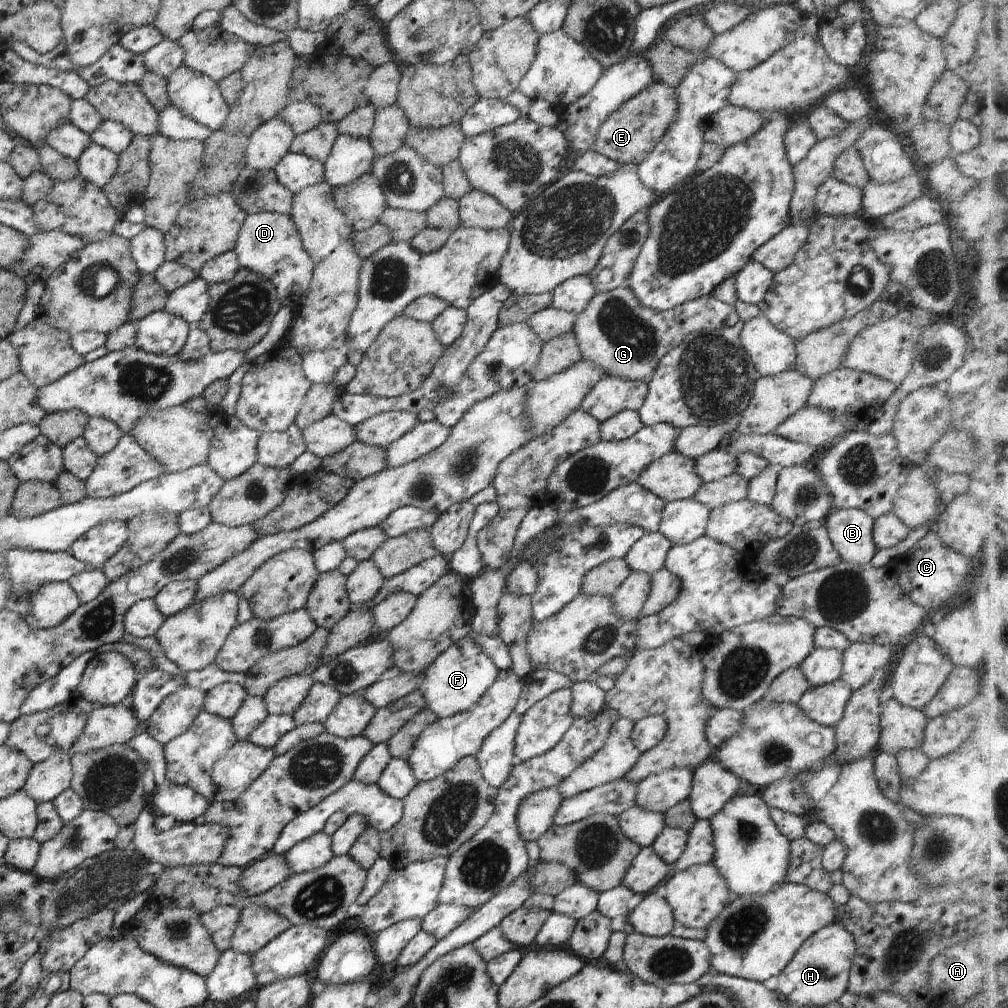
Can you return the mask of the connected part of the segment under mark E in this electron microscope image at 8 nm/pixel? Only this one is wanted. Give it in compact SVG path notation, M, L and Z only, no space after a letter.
M664 83L649 84L642 92L623 102L600 125L591 150L617 163L639 165L672 124L677 111L676 91Z

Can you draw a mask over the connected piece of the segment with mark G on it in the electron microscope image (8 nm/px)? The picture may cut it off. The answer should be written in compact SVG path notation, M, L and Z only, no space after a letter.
M626 286L605 293L596 293L589 300L588 306L577 315L572 332L583 358L591 360L596 366L599 366L604 375L648 383L648 379L654 374L660 359L672 348L678 346L686 335L708 329L724 329L727 326L734 326L740 319L734 305L723 303L711 294L681 304L672 310L658 312L640 304L634 293Z

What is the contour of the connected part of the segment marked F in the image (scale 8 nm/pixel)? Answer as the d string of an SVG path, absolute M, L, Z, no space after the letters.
M468 636L458 640L456 644L451 644L424 670L418 690L424 697L426 706L436 713L438 718L451 717L474 707L494 684L498 673L499 670L490 657Z

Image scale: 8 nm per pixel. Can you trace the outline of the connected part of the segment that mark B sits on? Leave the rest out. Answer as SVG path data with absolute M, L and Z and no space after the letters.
M833 508L825 518L830 542L848 564L874 563L878 548L873 539L874 519L858 509Z

